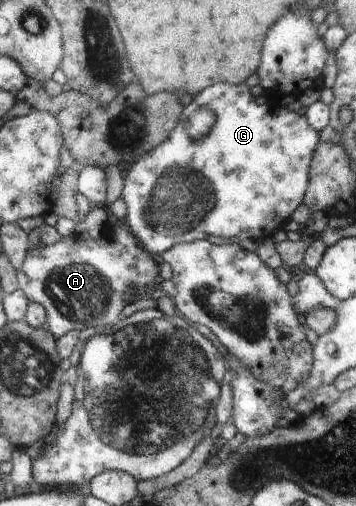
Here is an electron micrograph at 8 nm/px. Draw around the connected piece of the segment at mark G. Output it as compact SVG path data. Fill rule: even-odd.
M245 83L239 85L215 84L209 86L207 90L203 90L203 94L197 94L193 97L193 101L188 106L185 106L181 112L181 124L175 126L169 137L155 149L152 149L148 154L139 158L134 166L128 166L126 175L126 186L123 190L123 200L127 207L127 215L124 223L127 226L130 234L135 236L141 247L148 253L155 257L161 256L167 250L174 248L176 245L191 243L194 241L201 241L209 239L210 236L219 236L219 239L235 238L236 240L251 239L255 242L269 240L273 235L273 230L277 230L281 226L281 222L289 220L291 214L295 212L295 208L301 204L303 196L305 196L308 186L309 170L313 159L313 152L320 144L320 134L315 132L314 128L307 124L306 116L299 116L299 113L289 112L287 106L279 108L269 108L267 104L255 104L249 88ZM202 105L207 105L208 108L215 114L215 123L211 131L202 138L191 139L185 131L186 119Z

